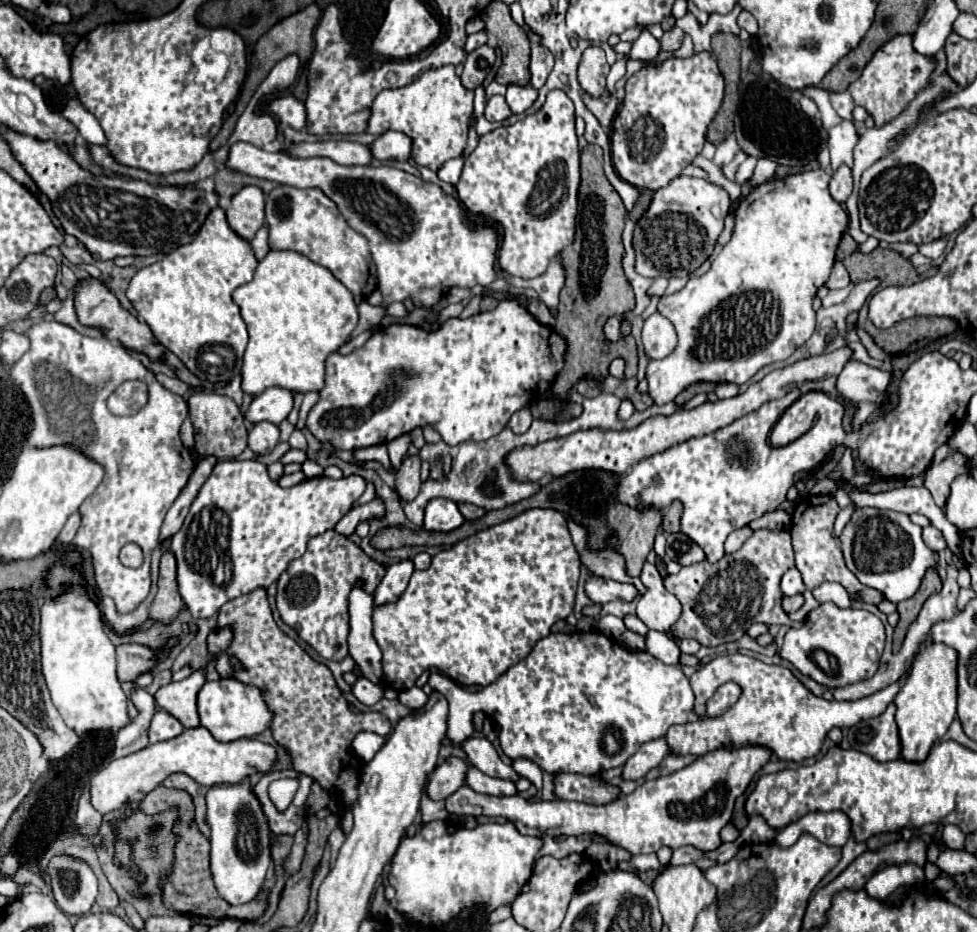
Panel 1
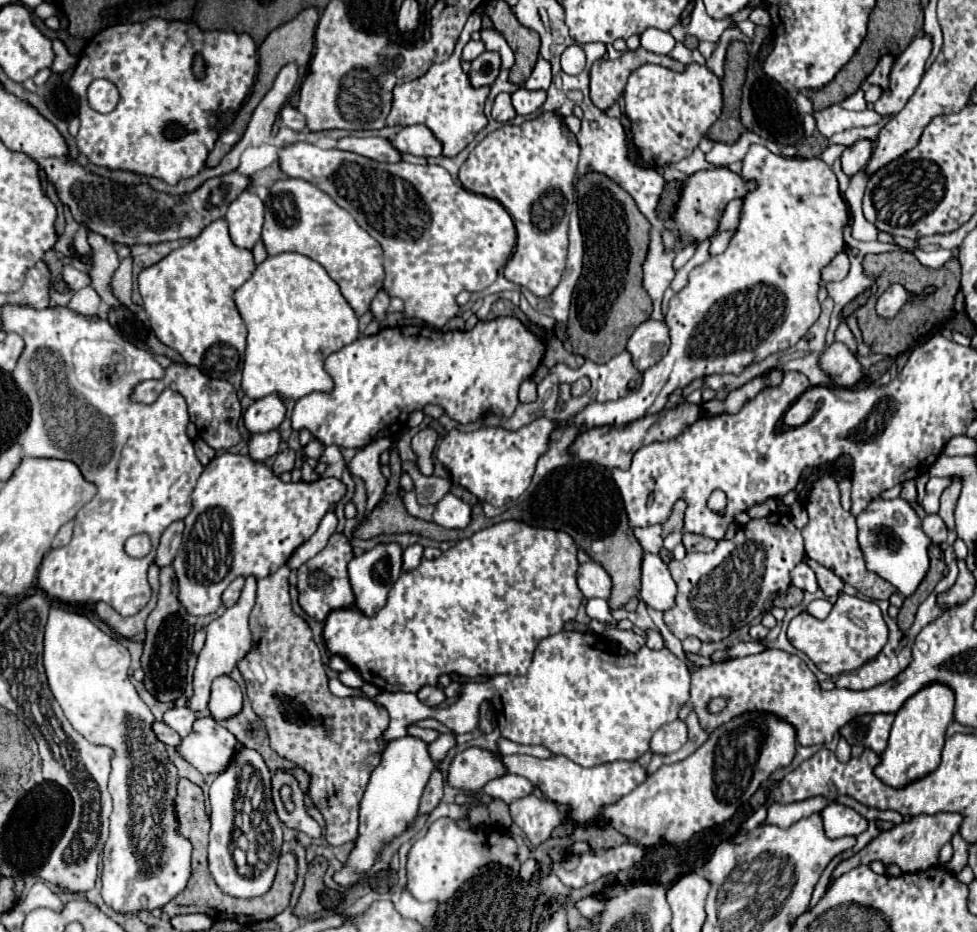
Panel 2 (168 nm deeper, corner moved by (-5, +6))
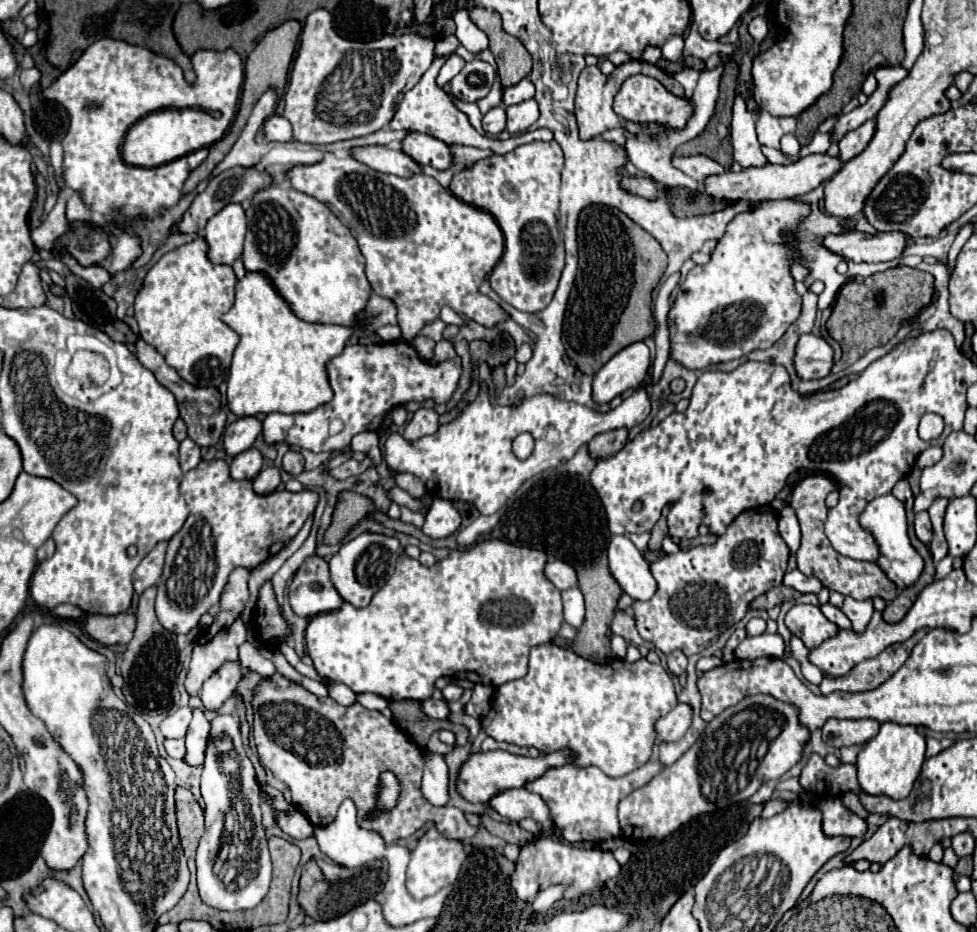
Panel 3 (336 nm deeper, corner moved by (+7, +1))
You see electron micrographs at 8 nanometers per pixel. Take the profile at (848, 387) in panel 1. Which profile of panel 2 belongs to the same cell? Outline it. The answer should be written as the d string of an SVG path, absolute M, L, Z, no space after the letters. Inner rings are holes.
M833 342L819 354L819 368L843 388L853 388L863 378L863 370L855 354L841 342Z

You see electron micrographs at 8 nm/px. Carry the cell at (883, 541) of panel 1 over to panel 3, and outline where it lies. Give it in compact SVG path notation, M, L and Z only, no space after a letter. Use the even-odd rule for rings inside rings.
M883 495L883 497L875 497L865 511L859 517L861 527L873 535L873 539L877 541L879 547L879 557L877 557L877 565L883 569L883 573L897 585L899 591L911 587L917 577L923 571L923 559L919 557L919 553L911 547L909 541L909 531L907 531L907 519L905 519L905 507L899 499L895 499L893 495Z

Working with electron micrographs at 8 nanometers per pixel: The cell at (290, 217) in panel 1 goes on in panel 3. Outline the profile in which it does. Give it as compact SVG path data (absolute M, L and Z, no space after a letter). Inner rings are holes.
M277 185L257 191L245 213L249 219L243 251L245 269L267 273L273 279L275 289L283 293L283 299L291 305L297 317L311 323L319 321L345 327L355 325L357 315L367 307L371 285L365 277L365 257L351 231L315 197L295 189L281 189Z

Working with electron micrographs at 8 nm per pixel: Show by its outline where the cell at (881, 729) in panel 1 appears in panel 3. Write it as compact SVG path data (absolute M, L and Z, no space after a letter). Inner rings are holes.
M829 719L823 725L823 741L831 747L863 745L879 733L879 721L875 719Z

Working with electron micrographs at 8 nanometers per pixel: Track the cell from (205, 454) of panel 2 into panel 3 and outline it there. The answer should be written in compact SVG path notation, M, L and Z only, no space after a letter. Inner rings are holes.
M185 439L185 441L181 443L179 453L181 453L181 469L183 469L183 471L191 471L191 469L197 467L197 463L201 461L201 449L199 449L199 445L197 445L195 441L191 441L191 439Z

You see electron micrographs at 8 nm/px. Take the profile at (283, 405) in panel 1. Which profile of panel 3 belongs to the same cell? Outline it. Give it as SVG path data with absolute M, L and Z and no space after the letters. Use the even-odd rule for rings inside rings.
M239 417L231 425L227 425L223 433L227 455L235 457L241 451L249 449L255 443L257 435L261 435L261 431L263 431L263 423L257 417Z

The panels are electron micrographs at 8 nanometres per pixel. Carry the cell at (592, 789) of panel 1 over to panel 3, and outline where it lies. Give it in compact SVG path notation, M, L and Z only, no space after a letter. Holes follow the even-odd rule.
M649 761L643 767L623 775L623 777L609 777L599 767L579 769L575 765L561 765L547 769L541 777L527 781L525 787L531 793L537 793L549 807L549 817L559 829L561 837L571 843L577 841L605 841L611 837L619 837L619 821L617 821L617 803L629 795L633 789L643 787L651 777L655 777L663 767L659 761Z

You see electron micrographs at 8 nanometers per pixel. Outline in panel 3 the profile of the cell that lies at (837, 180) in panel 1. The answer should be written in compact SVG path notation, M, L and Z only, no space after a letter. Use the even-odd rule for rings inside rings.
M871 119L871 121L863 123L861 127L849 131L849 133L839 141L839 155L837 155L837 157L839 157L843 163L849 161L849 159L853 159L853 157L857 157L857 155L867 147L867 143L871 141L873 133L875 133L875 119Z

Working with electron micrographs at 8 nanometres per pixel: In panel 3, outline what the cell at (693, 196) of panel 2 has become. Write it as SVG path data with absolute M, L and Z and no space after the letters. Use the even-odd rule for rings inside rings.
M809 155L803 157L791 165L765 165L765 167L749 167L739 173L725 171L721 175L709 175L701 183L701 191L707 193L713 199L719 201L737 201L745 199L751 203L763 201L763 199L791 199L809 193L811 189L819 187L823 181L829 181L837 171L841 169L839 157L829 157L829 155Z

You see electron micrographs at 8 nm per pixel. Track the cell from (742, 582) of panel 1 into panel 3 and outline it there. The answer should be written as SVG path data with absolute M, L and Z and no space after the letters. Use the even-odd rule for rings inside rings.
M749 509L749 511L743 511L743 513L729 525L727 533L721 535L713 545L699 545L699 547L695 547L695 549L689 549L689 551L679 551L679 553L675 553L675 555L665 555L665 557L661 557L661 559L657 559L655 563L651 563L651 573L653 573L653 577L655 577L659 589L657 589L657 593L655 593L655 597L653 597L651 601L635 601L635 603L633 603L637 629L639 629L639 633L641 633L643 639L647 639L649 643L653 643L653 645L655 645L657 649L661 649L665 655L671 653L671 651L675 651L675 649L681 649L685 655L699 653L699 651L703 651L705 647L709 647L723 631L727 631L729 627L733 627L737 621L741 621L741 619L745 617L745 613L747 613L747 609L749 609L749 603L747 603L747 607L743 607L743 605L741 605L741 599L743 599L751 589L755 589L755 587L767 587L767 589L771 589L771 587L781 585L783 575L785 575L785 571L787 571L787 559L789 559L789 547L785 545L785 541L783 541L781 535L779 535L777 517L775 517L773 513L769 513L767 509Z

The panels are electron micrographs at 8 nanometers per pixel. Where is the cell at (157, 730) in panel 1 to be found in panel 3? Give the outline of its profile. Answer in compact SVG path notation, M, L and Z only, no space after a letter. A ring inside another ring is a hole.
M181 707L173 715L163 719L159 729L161 729L163 737L167 737L167 739L181 739L187 733L189 721L191 721L191 709L189 707Z

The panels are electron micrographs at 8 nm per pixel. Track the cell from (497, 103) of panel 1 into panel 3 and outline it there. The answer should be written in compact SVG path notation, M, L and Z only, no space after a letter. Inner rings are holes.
M503 107L489 109L483 117L483 129L487 133L493 133L493 135L501 133L505 129L505 109Z

